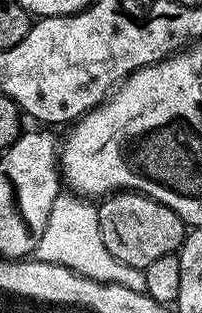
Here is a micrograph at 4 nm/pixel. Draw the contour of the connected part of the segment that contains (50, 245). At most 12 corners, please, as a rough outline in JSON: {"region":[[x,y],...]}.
{"region":[[57,196],[36,260],[145,292],[144,272],[103,247],[96,208]]}

